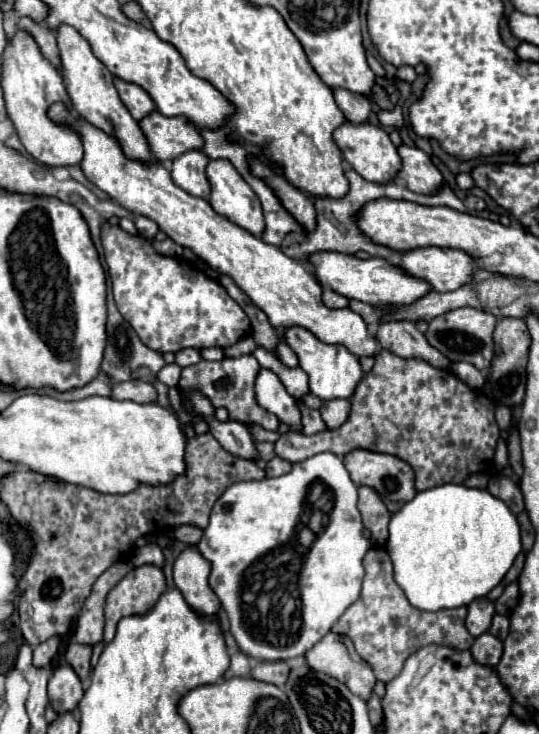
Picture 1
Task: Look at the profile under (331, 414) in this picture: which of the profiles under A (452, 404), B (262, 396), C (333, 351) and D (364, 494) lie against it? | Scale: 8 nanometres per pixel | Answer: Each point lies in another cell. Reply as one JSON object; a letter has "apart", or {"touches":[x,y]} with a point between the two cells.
{"A":{"touches":[345,420]},"B":"apart","C":{"touches":[337,397]},"D":"apart"}

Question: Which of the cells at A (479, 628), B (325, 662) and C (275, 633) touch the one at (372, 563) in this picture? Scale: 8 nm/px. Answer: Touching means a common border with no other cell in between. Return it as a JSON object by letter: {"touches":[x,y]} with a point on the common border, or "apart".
{"A":{"touches":[465,624]},"B":{"touches":[357,651]},"C":{"touches":[360,589]}}

